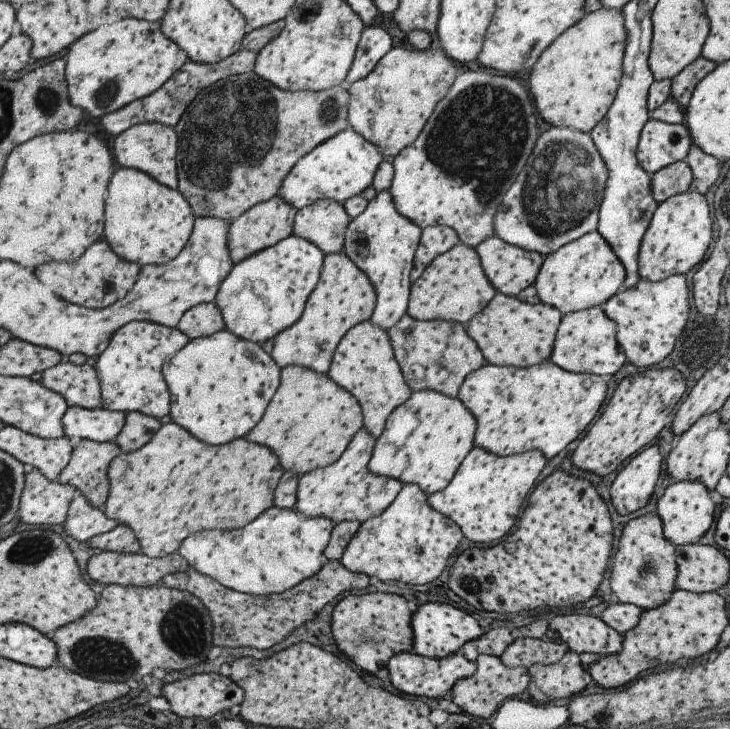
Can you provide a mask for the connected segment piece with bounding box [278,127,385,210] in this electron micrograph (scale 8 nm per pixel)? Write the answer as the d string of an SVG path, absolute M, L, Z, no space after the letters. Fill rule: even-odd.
M349 127L300 158L293 170L282 180L278 198L294 206L296 210L322 199L343 204L348 198L359 196L372 185L374 174L382 160L385 160L382 152Z

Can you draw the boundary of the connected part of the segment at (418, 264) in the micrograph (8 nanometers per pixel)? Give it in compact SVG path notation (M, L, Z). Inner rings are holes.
M435 225L421 230L421 238L416 250L414 265L410 276L412 280L420 278L426 266L430 265L438 256L445 254L461 241L458 234L445 225Z

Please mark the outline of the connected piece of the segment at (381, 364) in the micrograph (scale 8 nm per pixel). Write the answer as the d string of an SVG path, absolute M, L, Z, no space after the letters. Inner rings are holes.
M370 320L365 321L346 333L335 352L328 377L356 398L363 414L363 427L376 440L382 435L391 413L413 394L396 361L387 331Z

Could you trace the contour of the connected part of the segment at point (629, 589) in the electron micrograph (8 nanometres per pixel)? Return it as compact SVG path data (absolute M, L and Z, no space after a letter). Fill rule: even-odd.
M656 513L644 514L630 520L620 536L610 574L610 587L620 603L634 604L642 611L663 606L676 589L676 548L670 540L664 538L663 523Z

